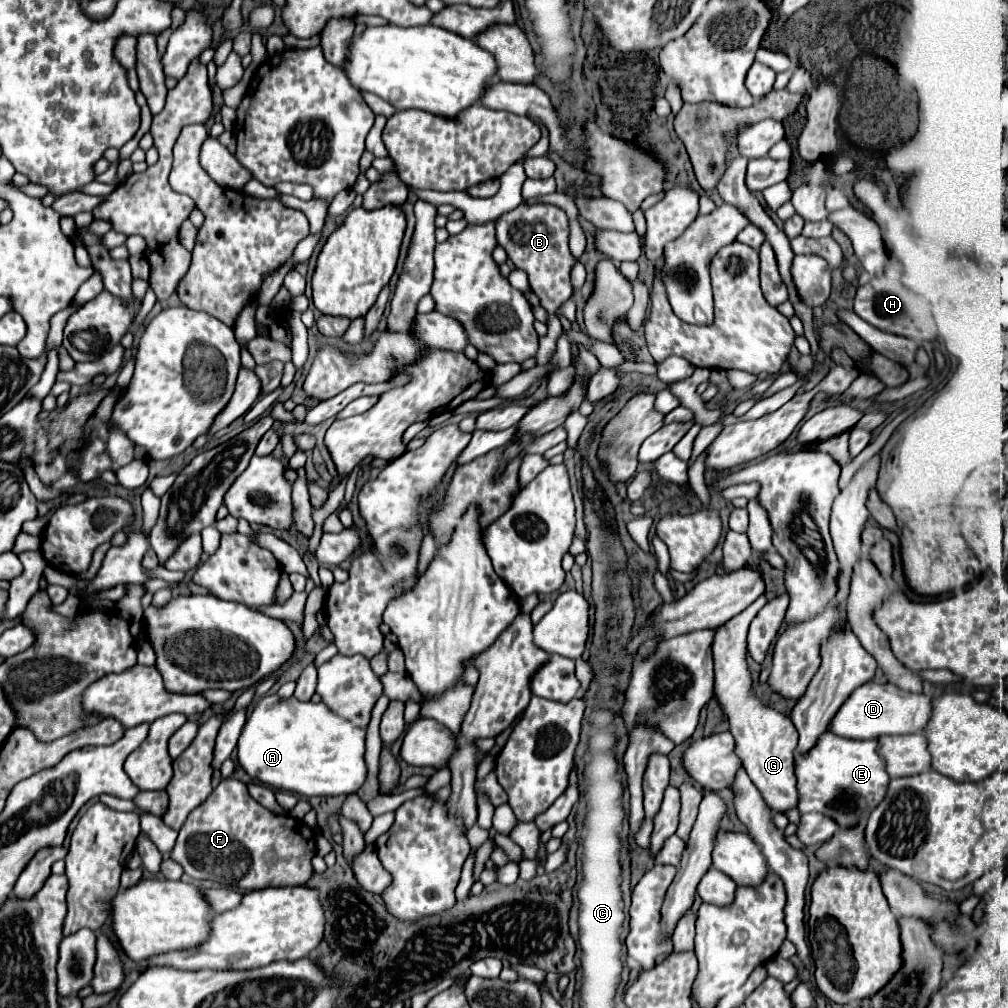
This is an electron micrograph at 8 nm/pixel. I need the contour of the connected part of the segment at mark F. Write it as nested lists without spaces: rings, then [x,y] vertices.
[[[224,778],[214,792],[208,796],[200,808],[192,810],[186,824],[182,826],[172,858],[184,868],[188,876],[194,880],[210,880],[224,886],[234,886],[238,882],[240,890],[260,890],[268,886],[300,886],[306,884],[306,880],[314,874],[312,870],[312,856],[316,854],[316,842],[314,842],[314,830],[306,826],[304,836],[304,824],[288,814],[272,814],[264,806],[260,806],[250,794],[248,786],[236,778]]]

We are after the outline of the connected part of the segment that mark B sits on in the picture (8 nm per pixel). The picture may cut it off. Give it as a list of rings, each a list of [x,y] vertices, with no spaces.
[[[520,204],[496,220],[498,244],[508,252],[508,258],[512,260],[512,264],[516,268],[522,268],[528,272],[532,292],[540,298],[540,304],[550,314],[548,334],[544,338],[540,338],[536,366],[546,366],[552,360],[552,356],[556,352],[556,340],[562,334],[560,320],[556,318],[554,312],[574,294],[574,288],[570,282],[570,270],[574,268],[576,258],[570,254],[568,236],[570,236],[568,216],[564,210],[560,210],[558,206],[552,206],[552,204],[534,204],[534,206]]]

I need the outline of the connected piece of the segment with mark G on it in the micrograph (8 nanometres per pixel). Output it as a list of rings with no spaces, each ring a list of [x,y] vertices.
[[[760,596],[750,608],[728,620],[712,644],[716,680],[714,690],[722,704],[724,714],[730,720],[730,732],[736,742],[736,756],[742,760],[750,780],[760,790],[762,798],[774,812],[788,812],[798,804],[796,776],[794,776],[794,750],[798,744],[798,732],[792,720],[772,708],[766,708],[760,698],[754,694],[750,672],[746,666],[746,634],[752,618],[766,604],[766,596]]]

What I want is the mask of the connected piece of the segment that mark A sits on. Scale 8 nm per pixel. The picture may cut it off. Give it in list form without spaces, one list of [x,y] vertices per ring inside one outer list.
[[[276,694],[258,700],[238,738],[238,764],[250,778],[300,796],[358,792],[366,780],[366,732],[330,712],[322,702],[298,702]]]

